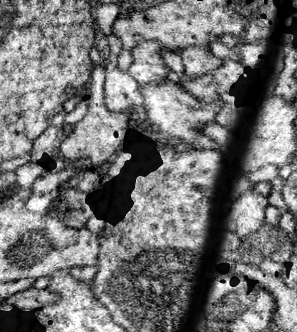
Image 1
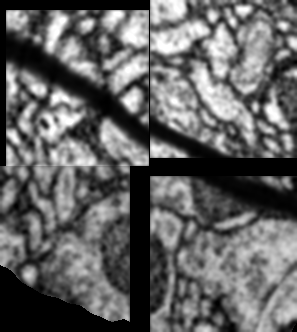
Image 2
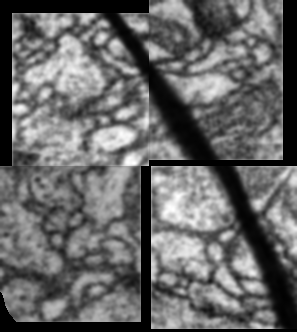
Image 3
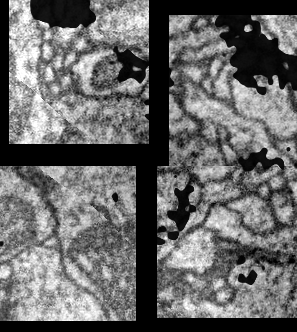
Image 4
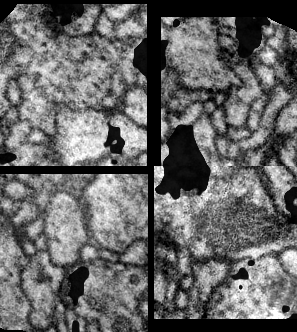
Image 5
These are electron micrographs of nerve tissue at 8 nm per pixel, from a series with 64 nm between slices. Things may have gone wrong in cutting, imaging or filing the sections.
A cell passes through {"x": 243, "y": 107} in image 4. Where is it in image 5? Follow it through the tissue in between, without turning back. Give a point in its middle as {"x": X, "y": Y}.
{"x": 190, "y": 47}

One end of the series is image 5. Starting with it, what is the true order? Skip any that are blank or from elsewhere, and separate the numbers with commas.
5, 3, 1, 2, 4

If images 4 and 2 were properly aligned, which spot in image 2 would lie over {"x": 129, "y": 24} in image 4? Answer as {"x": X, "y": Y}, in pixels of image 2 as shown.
{"x": 257, "y": 54}

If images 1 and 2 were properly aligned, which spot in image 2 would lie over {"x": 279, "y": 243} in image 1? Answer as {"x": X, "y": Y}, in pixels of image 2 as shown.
{"x": 260, "y": 34}

